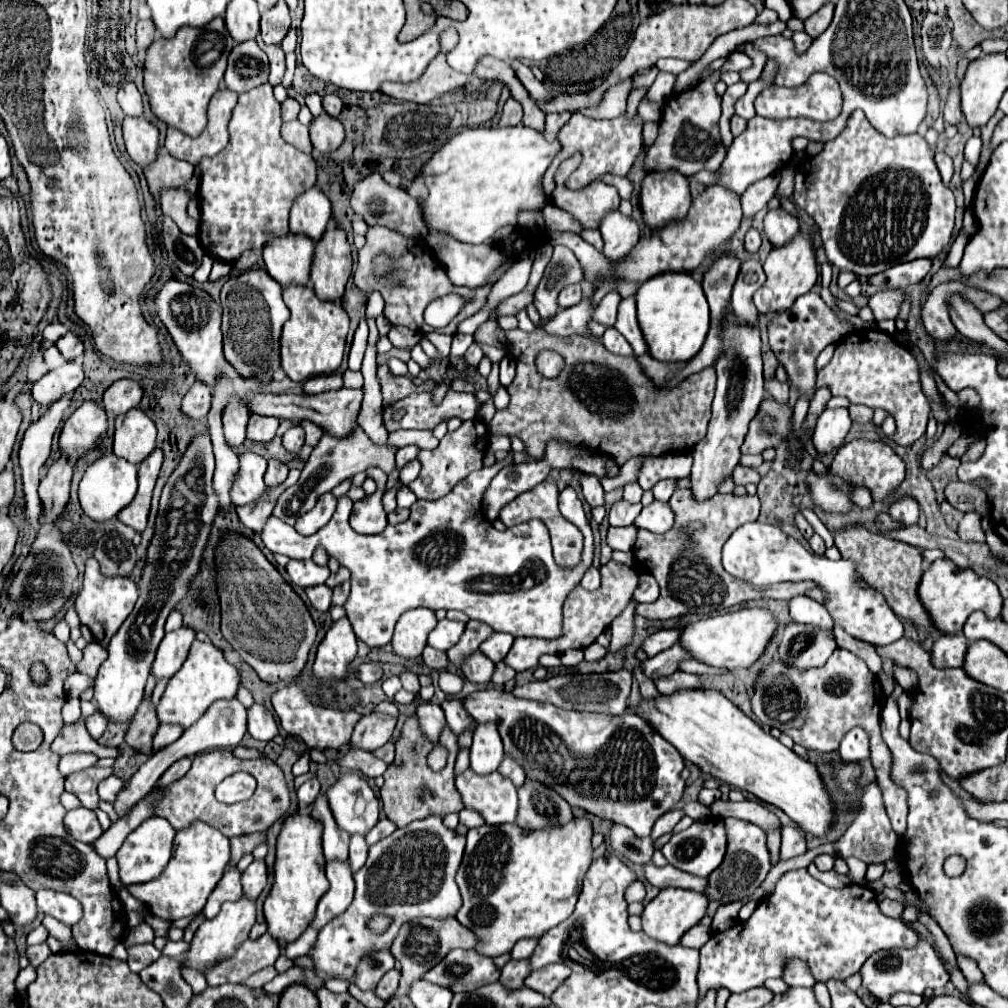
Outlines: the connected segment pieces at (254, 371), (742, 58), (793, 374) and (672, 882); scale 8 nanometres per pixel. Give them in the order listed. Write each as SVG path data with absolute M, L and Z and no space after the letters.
M251 267L231 277L221 289L223 305L223 349L229 363L241 377L271 381L271 371L279 367L281 327L289 319L289 309L281 299L281 285L271 279L265 267Z
M741 51L731 53L725 61L725 71L743 71L743 69L749 69L749 67L751 67L751 59Z
M809 291L805 293L805 297L799 297L799 301L793 303L793 307L789 307L787 311L775 313L767 333L769 333L769 345L771 351L775 353L777 361L785 367L787 377L789 377L789 385L799 389L799 397L809 397L809 401L815 395L815 375L817 375L817 367L815 367L815 359L817 355L833 341L841 339L843 335L855 331L853 325L849 323L841 323L835 313L825 305L825 301L819 297L819 293Z
M653 863L643 865L645 871L645 879L647 883L651 883L657 889L667 889L667 887L679 887L679 889L691 889L691 891L703 891L707 885L705 877L695 877L689 873L683 873L679 869L675 869L673 865L665 865L665 867L657 867Z

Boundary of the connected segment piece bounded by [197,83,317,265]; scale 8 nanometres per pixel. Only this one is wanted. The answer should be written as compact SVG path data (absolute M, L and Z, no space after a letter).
M263 83L247 93L239 95L239 103L233 109L229 121L229 145L225 151L215 157L201 159L201 183L197 199L201 203L201 223L199 223L199 241L209 255L225 263L235 263L245 251L259 251L267 241L267 233L285 235L289 233L289 207L297 195L315 185L317 165L315 159L293 145L285 143L279 135L281 129L281 107L273 97L273 87Z

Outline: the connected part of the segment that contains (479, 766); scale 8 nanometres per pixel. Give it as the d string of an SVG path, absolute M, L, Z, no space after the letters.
M479 723L471 745L471 771L477 775L493 773L499 769L503 755L503 743L495 723Z

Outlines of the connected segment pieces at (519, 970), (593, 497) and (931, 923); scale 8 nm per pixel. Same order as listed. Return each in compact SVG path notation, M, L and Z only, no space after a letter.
M527 959L519 961L519 963L513 963L509 961L503 969L501 969L501 977L499 977L499 983L505 987L505 989L521 989L523 987L523 981L525 977L529 975L529 963Z
M583 475L581 477L581 487L583 487L583 497L591 505L591 509L605 505L605 501L603 501L603 487L599 483L599 477Z
M916 907L919 912L919 921L923 924L933 936L943 958L952 966L957 966L956 956L950 945L950 942L938 924L920 908Z

